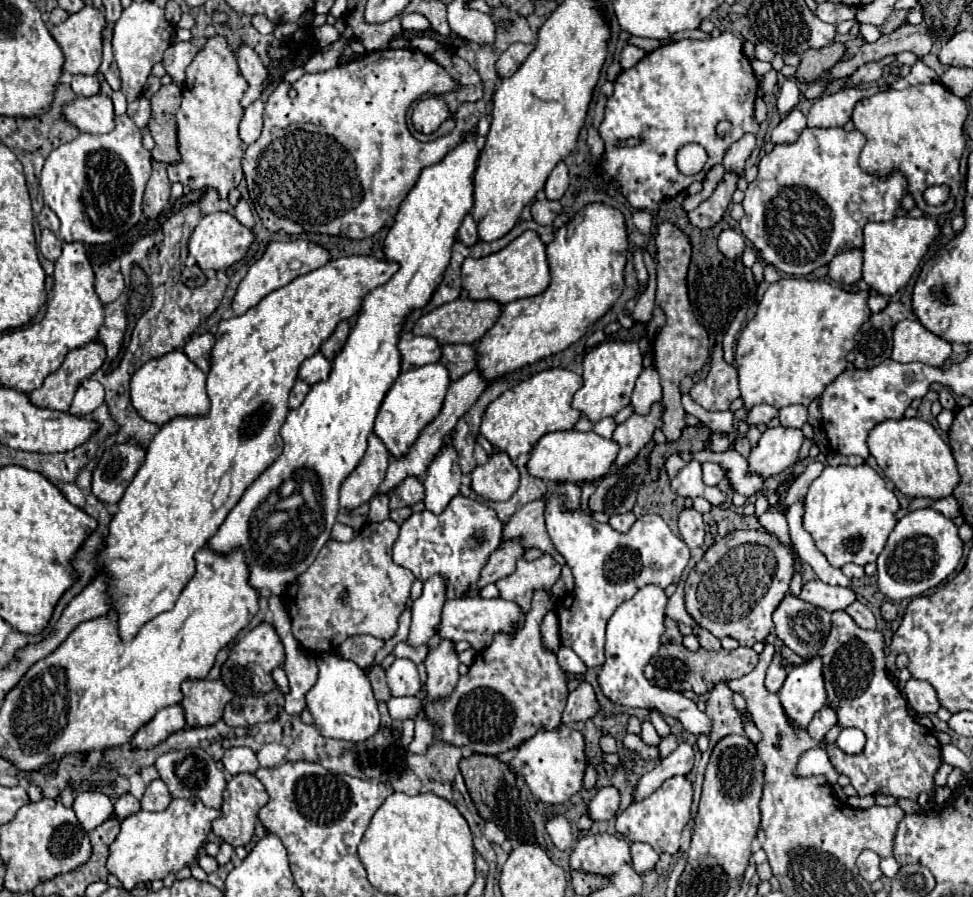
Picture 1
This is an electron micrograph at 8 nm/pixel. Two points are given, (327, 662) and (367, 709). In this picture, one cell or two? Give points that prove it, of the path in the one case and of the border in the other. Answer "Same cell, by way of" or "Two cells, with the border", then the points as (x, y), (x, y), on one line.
Same cell, by way of (333, 665), (360, 696)

